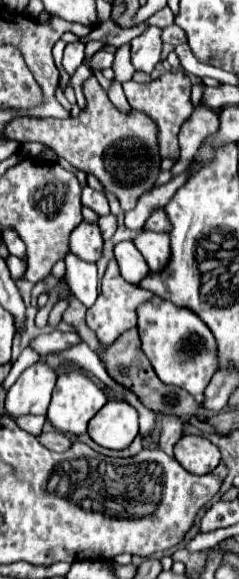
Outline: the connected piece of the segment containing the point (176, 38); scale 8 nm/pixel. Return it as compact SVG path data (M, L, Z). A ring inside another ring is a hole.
M175 24L162 29L161 39L163 43L170 43L174 46L187 43L185 32Z

